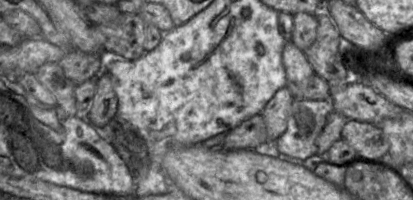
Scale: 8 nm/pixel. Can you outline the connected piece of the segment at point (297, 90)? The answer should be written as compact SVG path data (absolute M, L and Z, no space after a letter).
M287 40L282 62L285 68L287 85L295 99L304 99L303 93L307 82L315 74L304 51L300 50L291 40Z

